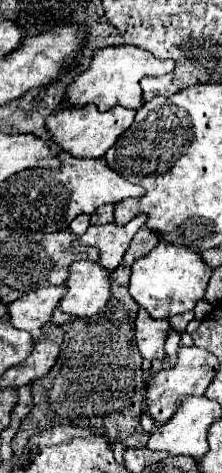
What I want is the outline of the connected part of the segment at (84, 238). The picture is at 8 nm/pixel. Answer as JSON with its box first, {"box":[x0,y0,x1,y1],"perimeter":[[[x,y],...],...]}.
{"box":[76,215,146,271],"perimeter":[[[136,215],[130,223],[124,227],[118,227],[114,223],[108,225],[90,225],[84,235],[80,235],[76,241],[82,245],[96,247],[100,251],[100,263],[104,269],[114,271],[118,263],[122,261],[132,237],[136,231],[146,223],[146,215]]]}

